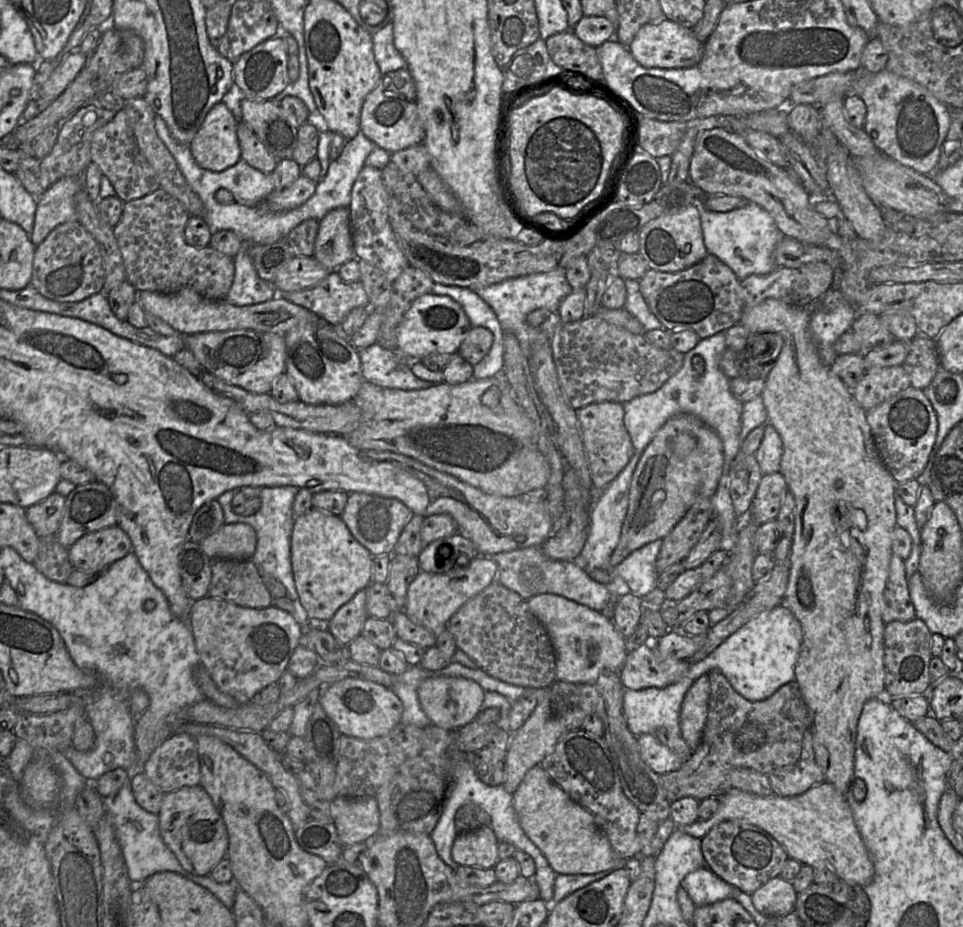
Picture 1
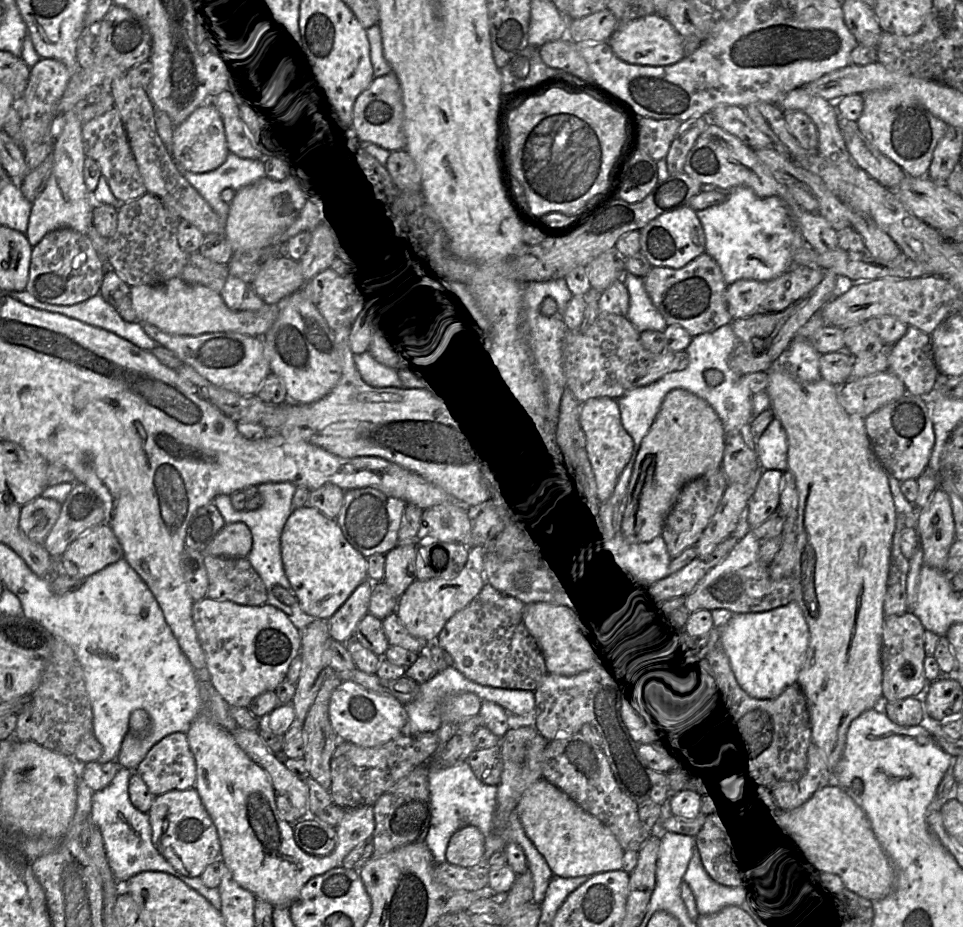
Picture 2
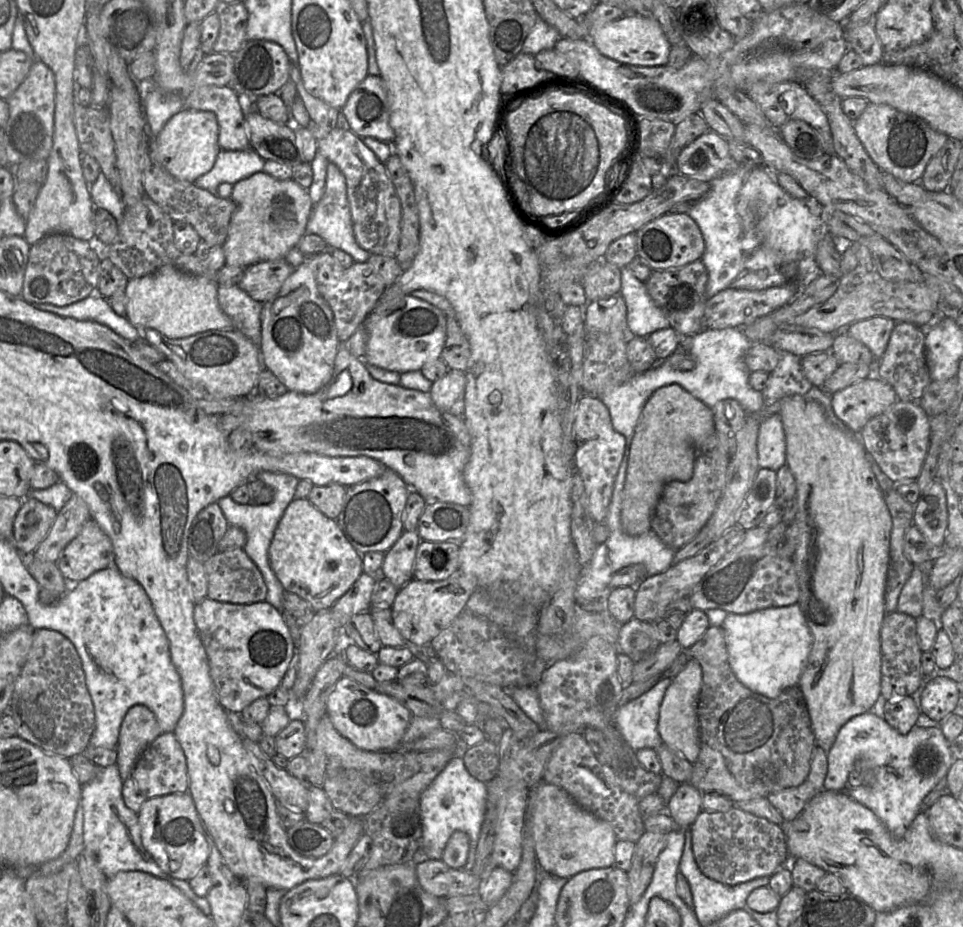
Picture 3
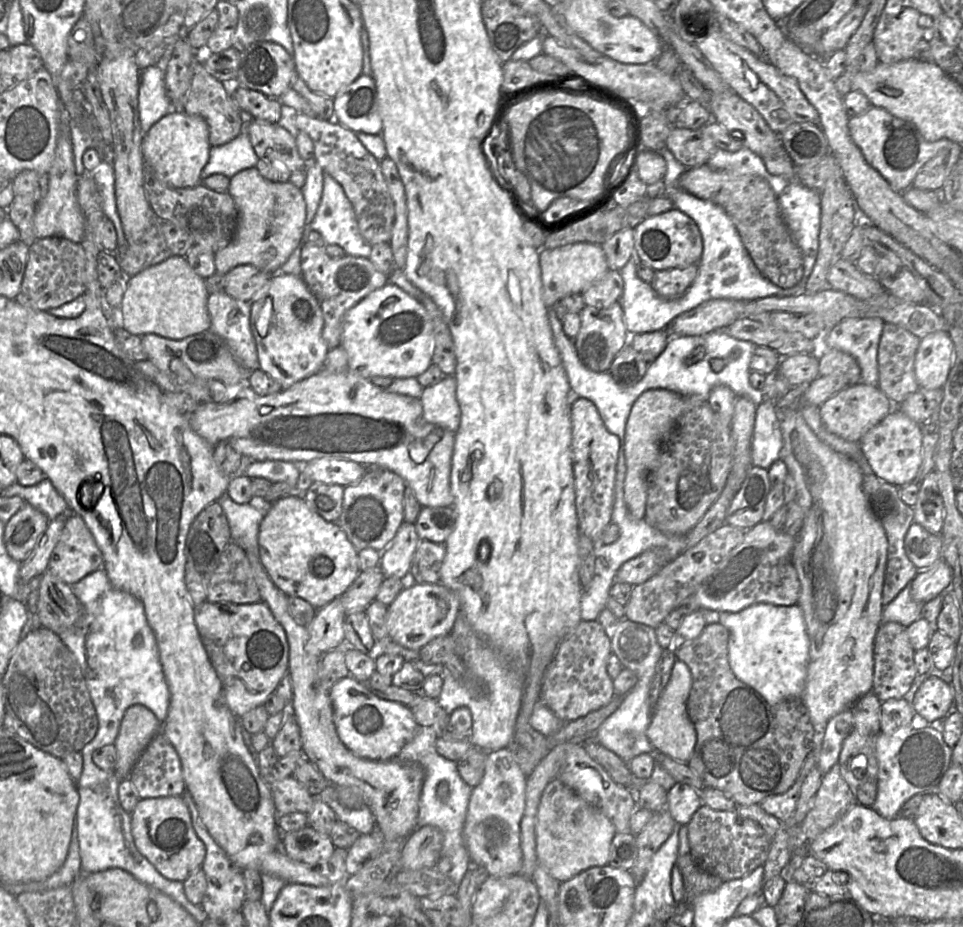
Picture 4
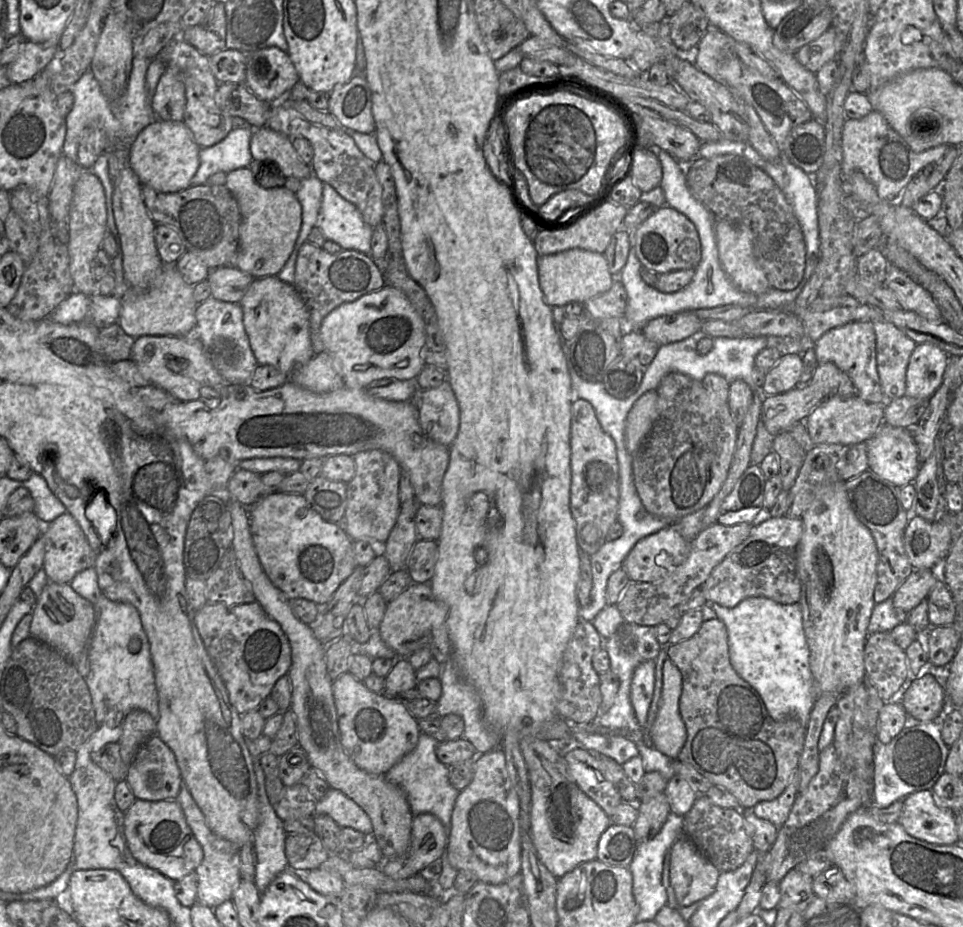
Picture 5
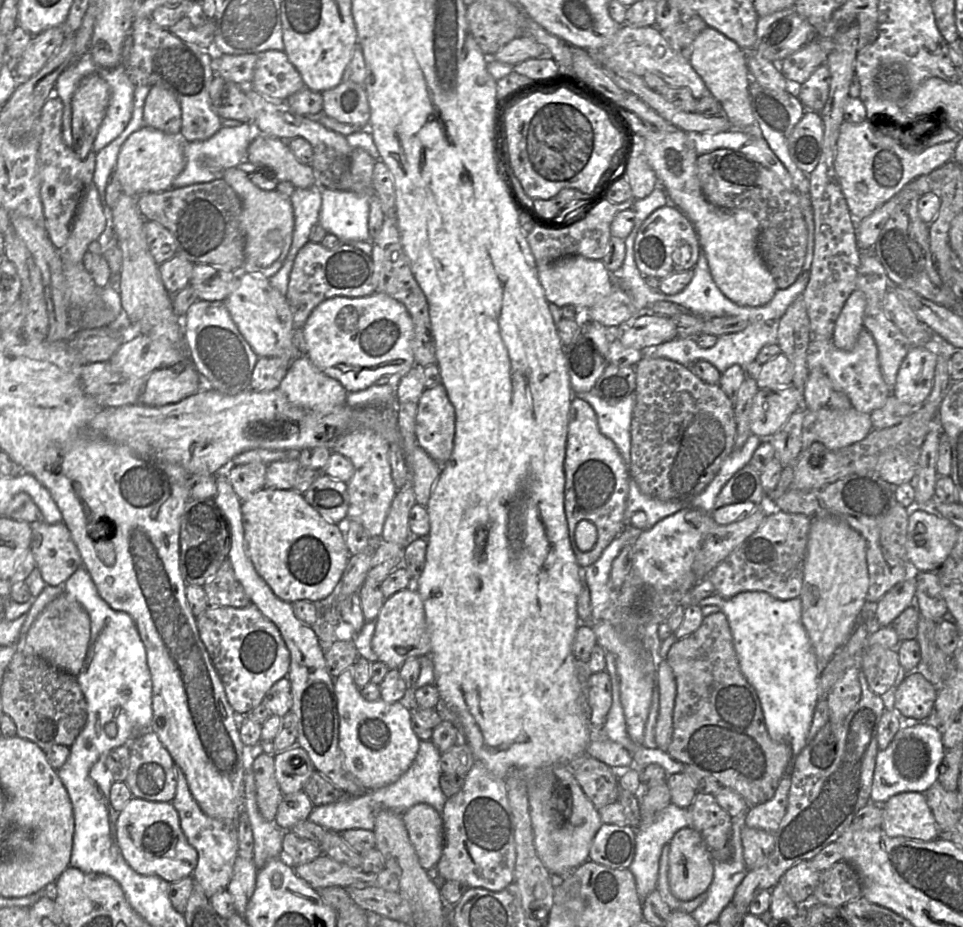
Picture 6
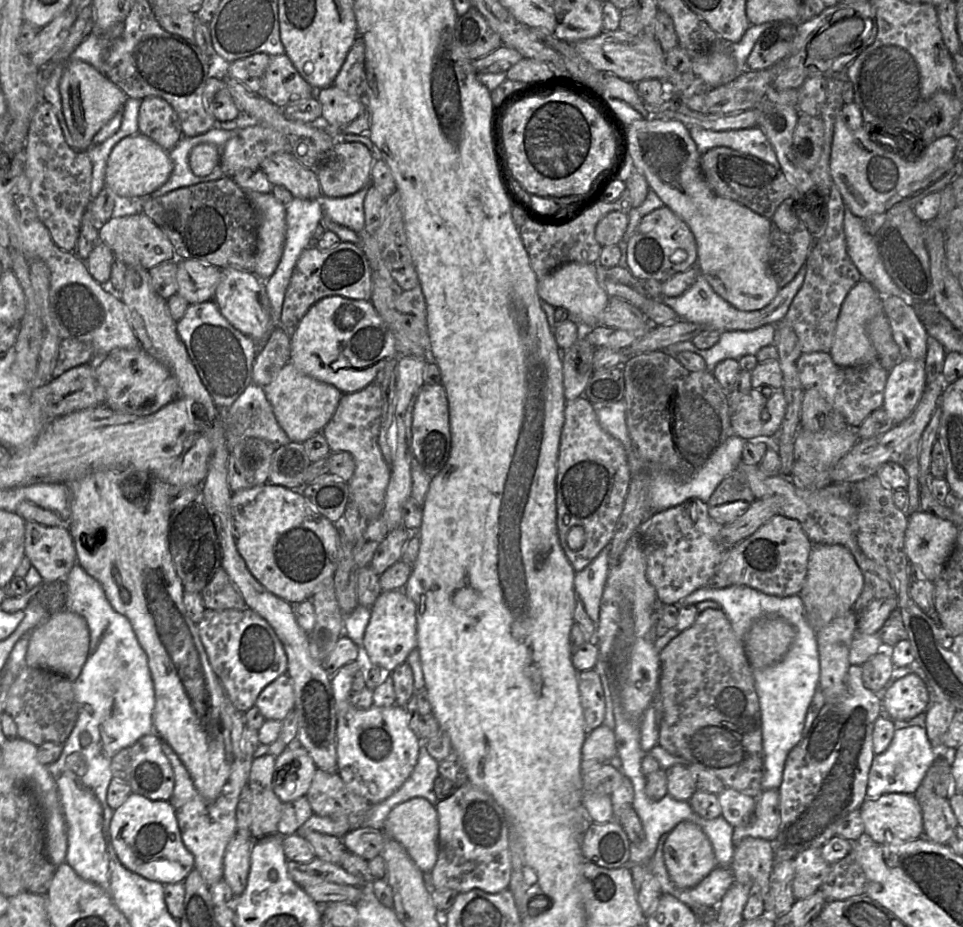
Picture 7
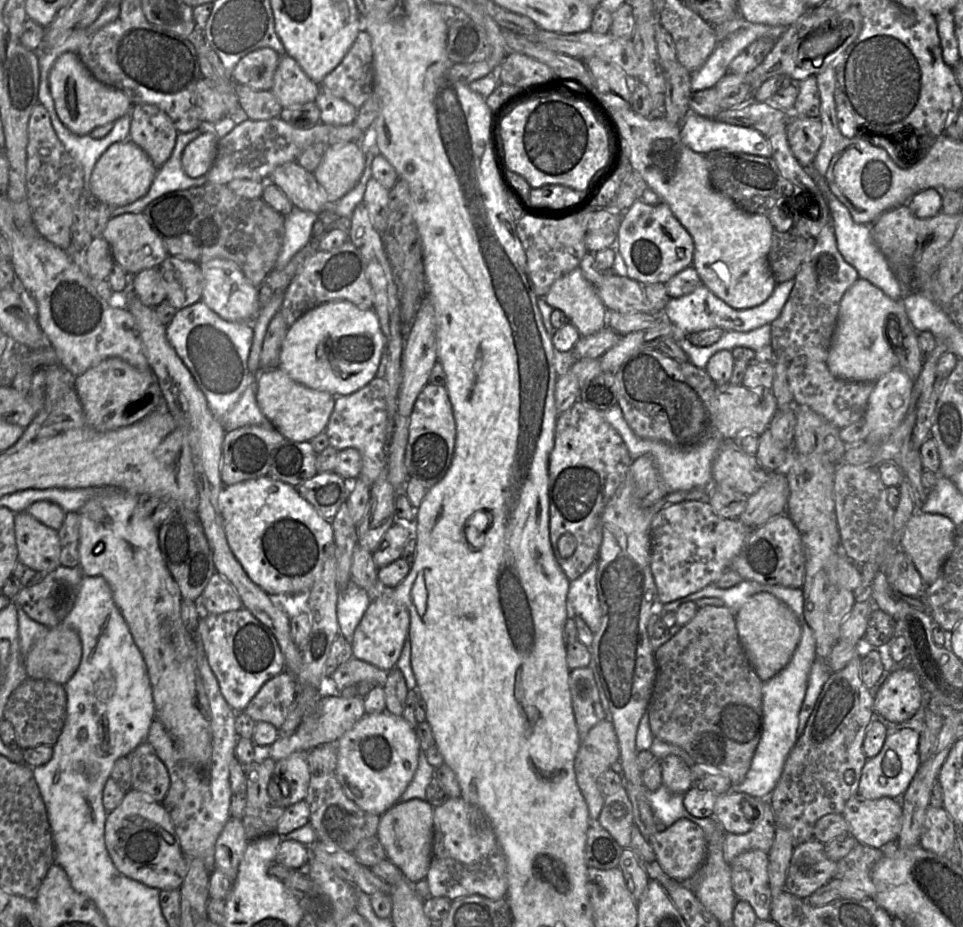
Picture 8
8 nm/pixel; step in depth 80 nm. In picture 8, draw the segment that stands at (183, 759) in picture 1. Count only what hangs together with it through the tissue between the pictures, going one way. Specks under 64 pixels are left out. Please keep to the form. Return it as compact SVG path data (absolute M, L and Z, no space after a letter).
M148 741L142 742L128 755L128 759L132 788L162 803L170 787L170 776L153 746Z

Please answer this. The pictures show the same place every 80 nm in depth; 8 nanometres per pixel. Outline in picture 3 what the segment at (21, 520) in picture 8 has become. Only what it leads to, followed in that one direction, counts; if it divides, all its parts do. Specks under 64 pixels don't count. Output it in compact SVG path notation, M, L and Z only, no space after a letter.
M89 520L63 549L56 565L63 577L73 584L112 566L113 562L111 539L93 520Z

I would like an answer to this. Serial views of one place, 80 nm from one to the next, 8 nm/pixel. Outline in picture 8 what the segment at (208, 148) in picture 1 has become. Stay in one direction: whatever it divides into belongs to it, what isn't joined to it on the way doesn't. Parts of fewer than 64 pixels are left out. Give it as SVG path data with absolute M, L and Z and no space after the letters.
M132 141L115 142L95 164L90 179L91 195L112 208L128 205L147 194L157 171L147 153Z

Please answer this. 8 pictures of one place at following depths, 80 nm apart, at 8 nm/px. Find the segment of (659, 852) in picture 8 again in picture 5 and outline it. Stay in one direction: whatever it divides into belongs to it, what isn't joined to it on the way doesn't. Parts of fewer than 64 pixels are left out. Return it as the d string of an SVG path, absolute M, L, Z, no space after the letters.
M685 834L673 843L670 849L670 884L679 906L702 902L711 895L719 874Z

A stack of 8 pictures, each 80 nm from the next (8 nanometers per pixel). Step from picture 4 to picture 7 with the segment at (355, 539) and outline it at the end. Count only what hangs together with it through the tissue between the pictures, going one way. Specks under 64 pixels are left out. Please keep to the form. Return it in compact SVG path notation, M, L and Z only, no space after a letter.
M374 381L358 392L343 394L331 420L322 431L331 453L348 452L353 457L355 471L347 483L349 501L357 505L368 522L381 517L390 478L390 467L378 444L382 419L380 385Z

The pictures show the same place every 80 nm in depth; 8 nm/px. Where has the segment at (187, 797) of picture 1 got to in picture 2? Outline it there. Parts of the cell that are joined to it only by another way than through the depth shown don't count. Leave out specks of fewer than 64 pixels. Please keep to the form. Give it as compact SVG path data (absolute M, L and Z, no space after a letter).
M194 787L157 796L147 814L154 847L182 875L200 877L209 864L220 859L221 846L216 827Z

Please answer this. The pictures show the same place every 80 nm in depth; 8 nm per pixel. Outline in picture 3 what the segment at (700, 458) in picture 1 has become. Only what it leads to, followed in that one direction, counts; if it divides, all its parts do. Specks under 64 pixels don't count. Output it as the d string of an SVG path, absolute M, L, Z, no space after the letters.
M679 385L663 386L648 398L630 445L623 490L621 526L627 535L651 531L651 519L665 485L693 476L698 448L715 434L712 409Z

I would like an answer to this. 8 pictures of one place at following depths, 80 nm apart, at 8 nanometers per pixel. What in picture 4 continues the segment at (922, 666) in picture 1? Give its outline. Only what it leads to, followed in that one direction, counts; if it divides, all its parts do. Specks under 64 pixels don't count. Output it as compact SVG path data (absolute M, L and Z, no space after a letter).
M897 622L881 623L874 641L873 693L886 702L903 698L910 690L918 675L915 662L915 650L907 634L907 627Z

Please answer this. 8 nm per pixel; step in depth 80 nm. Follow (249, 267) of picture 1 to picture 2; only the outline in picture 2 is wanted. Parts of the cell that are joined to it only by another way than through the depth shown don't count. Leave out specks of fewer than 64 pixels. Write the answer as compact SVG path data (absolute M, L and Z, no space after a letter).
M233 276L228 277L220 296L225 304L235 311L256 311L265 305L250 283Z

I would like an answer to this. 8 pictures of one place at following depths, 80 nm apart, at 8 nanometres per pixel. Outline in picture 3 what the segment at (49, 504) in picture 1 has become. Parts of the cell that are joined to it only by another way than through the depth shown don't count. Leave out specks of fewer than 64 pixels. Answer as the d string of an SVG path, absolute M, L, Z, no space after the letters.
M36 499L22 501L13 522L12 545L22 555L27 555L33 553L46 537L58 512Z

